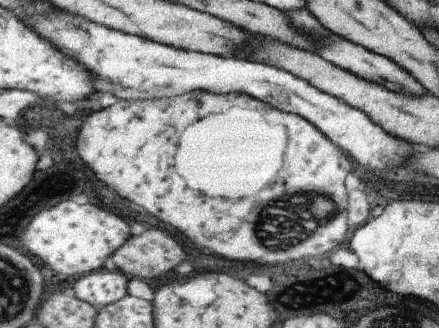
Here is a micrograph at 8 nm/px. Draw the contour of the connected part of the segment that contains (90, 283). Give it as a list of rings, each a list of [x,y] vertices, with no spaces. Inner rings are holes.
[[[103,268],[81,277],[73,286],[75,296],[98,308],[123,300],[130,276],[121,270]]]

